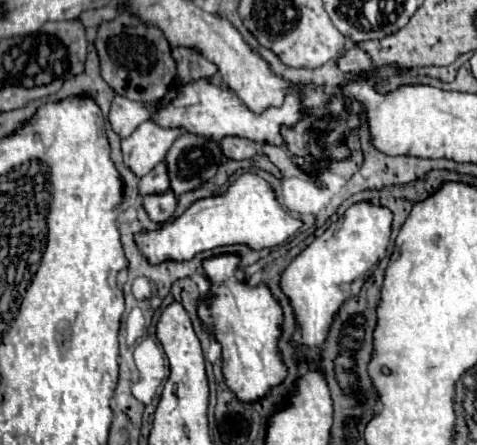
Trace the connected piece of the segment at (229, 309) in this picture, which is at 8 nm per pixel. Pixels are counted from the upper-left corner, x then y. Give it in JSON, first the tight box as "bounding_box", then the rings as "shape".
{"bounding_box":[199,255,287,403],"shape":[[[219,255],[203,261],[207,279],[213,285],[213,295],[199,303],[199,317],[223,347],[223,375],[227,385],[241,401],[251,403],[285,379],[287,371],[277,349],[283,311],[265,285],[245,285],[245,281],[239,279],[237,265],[237,255]]]}

